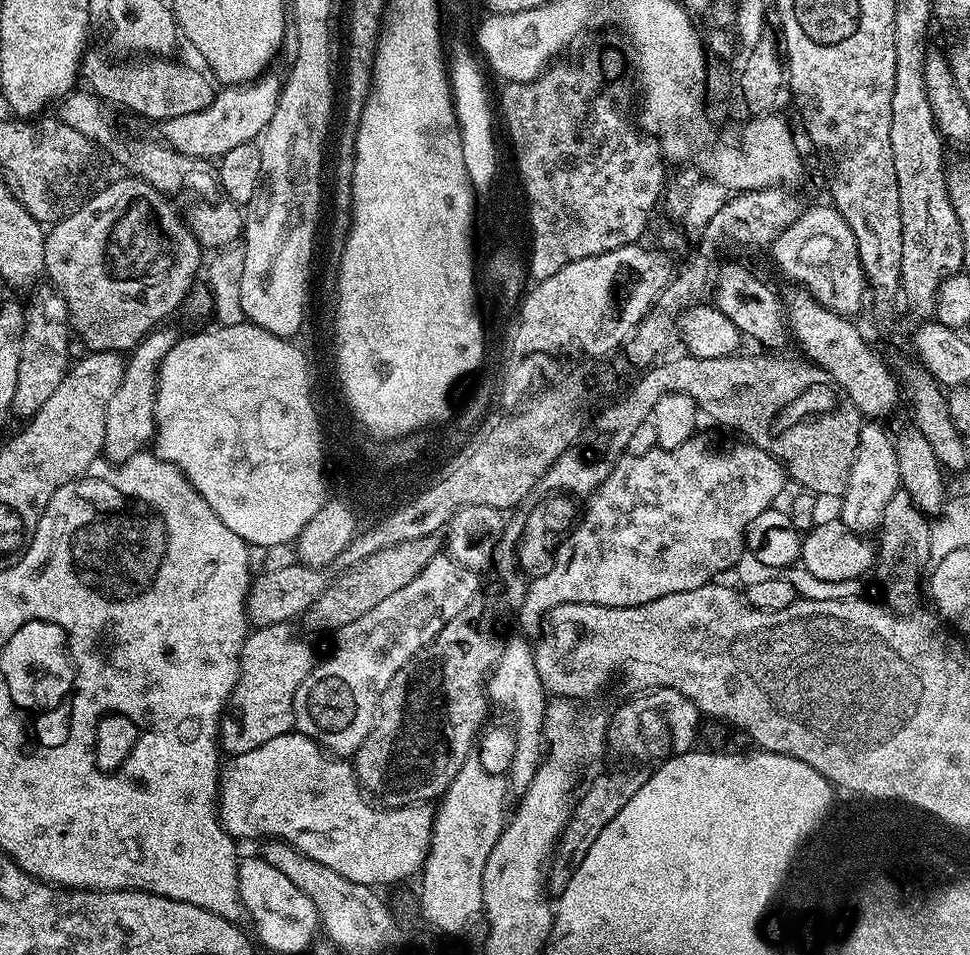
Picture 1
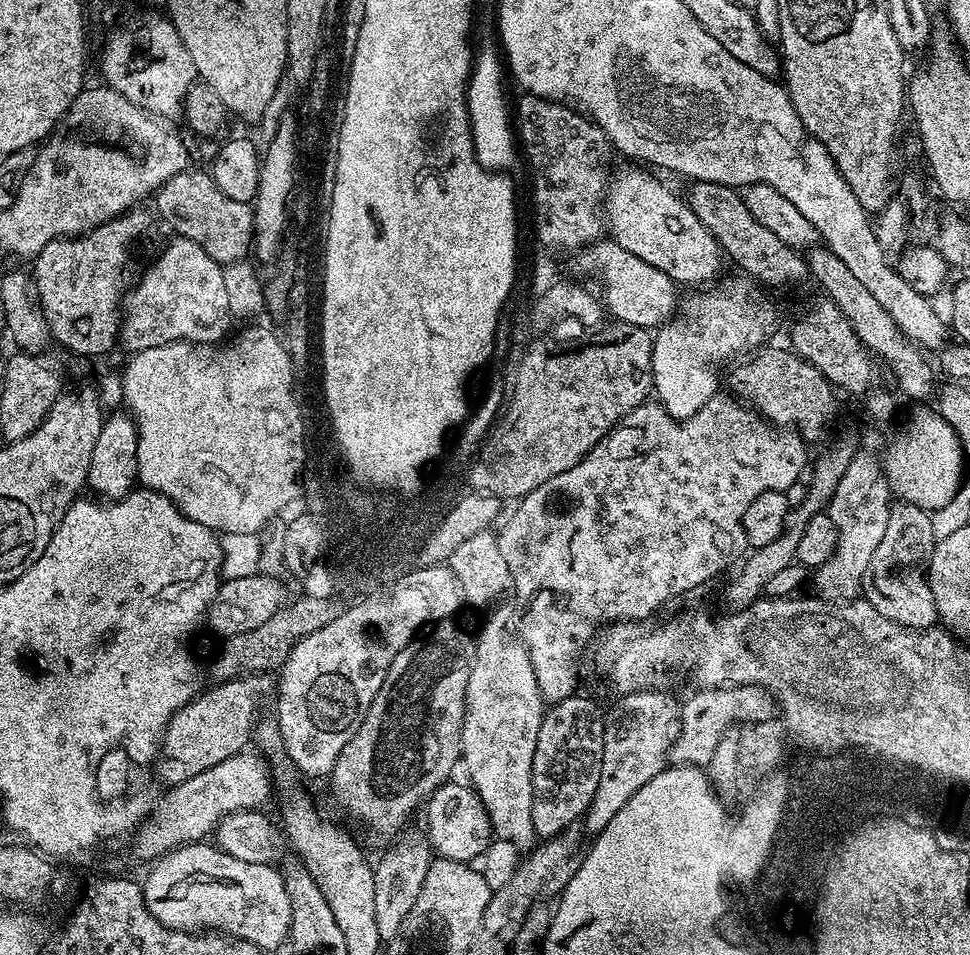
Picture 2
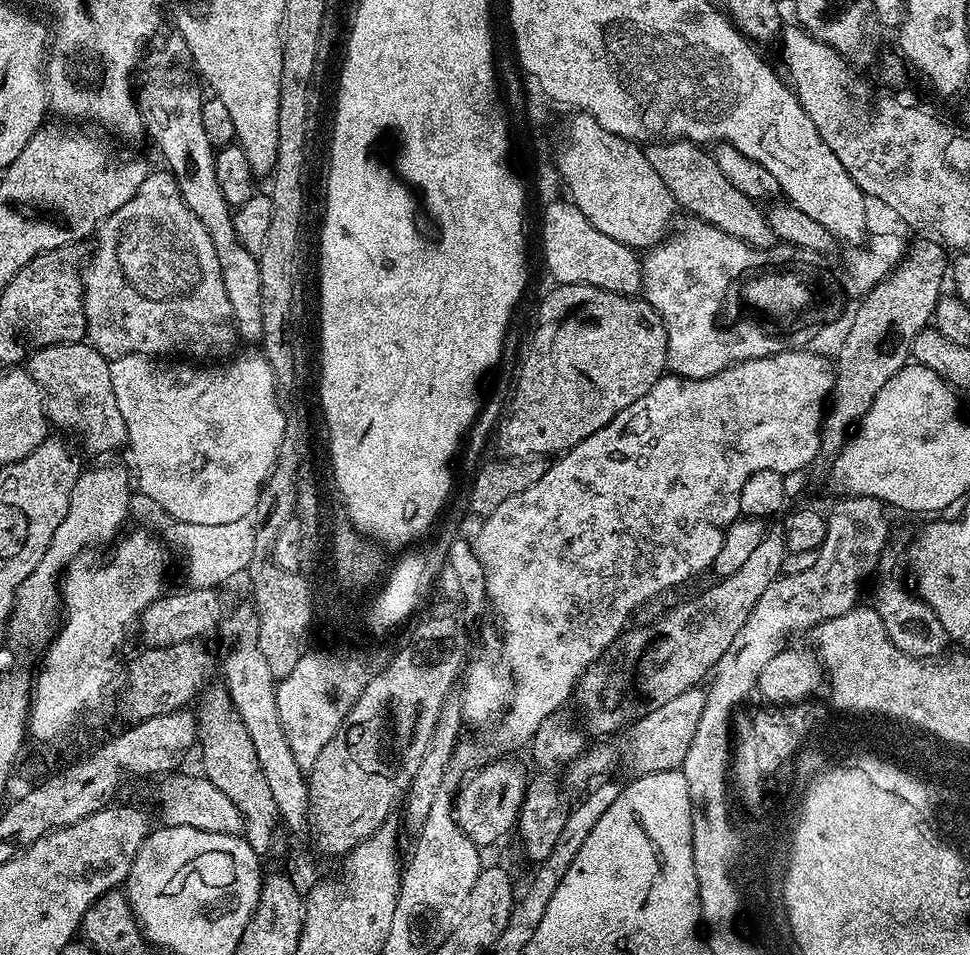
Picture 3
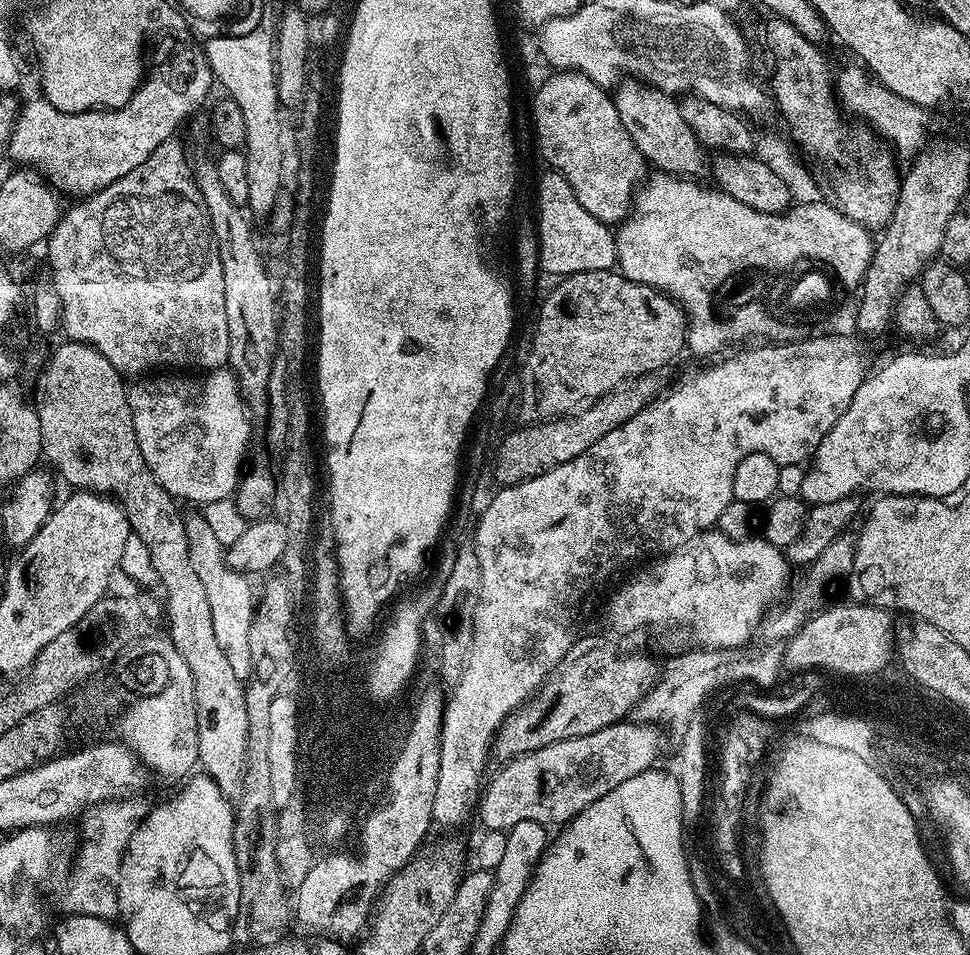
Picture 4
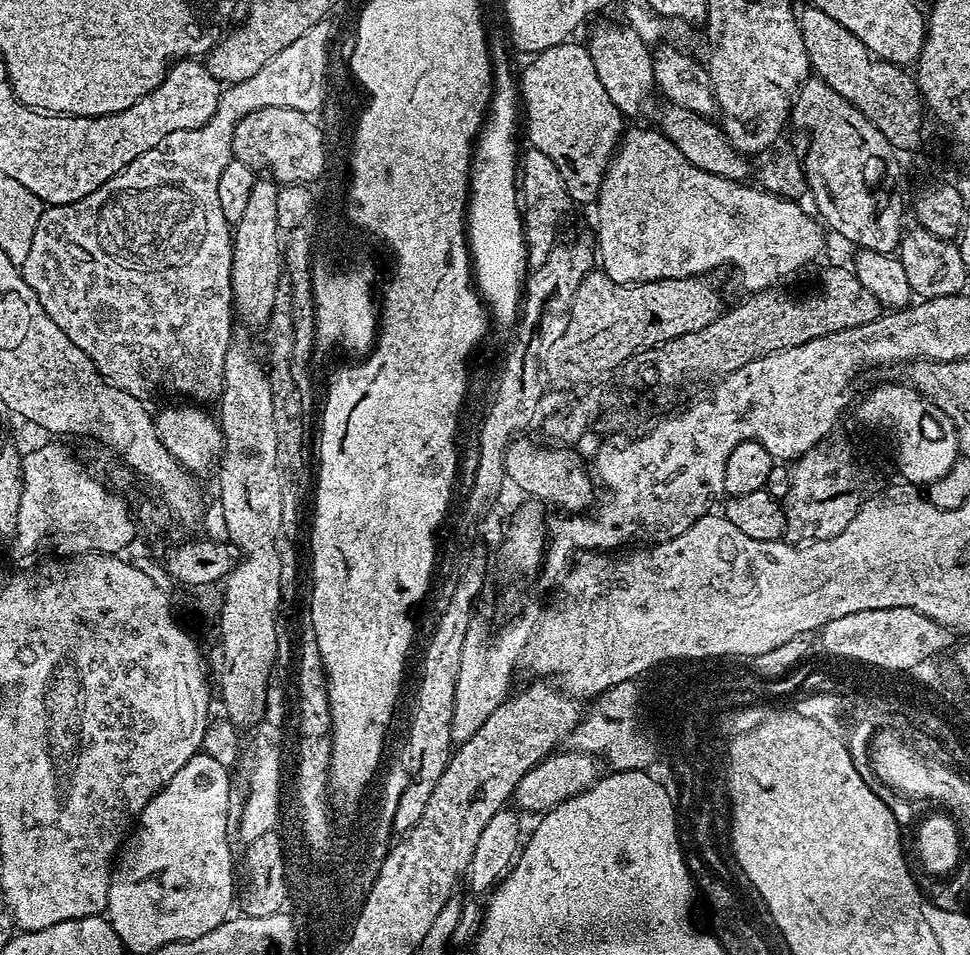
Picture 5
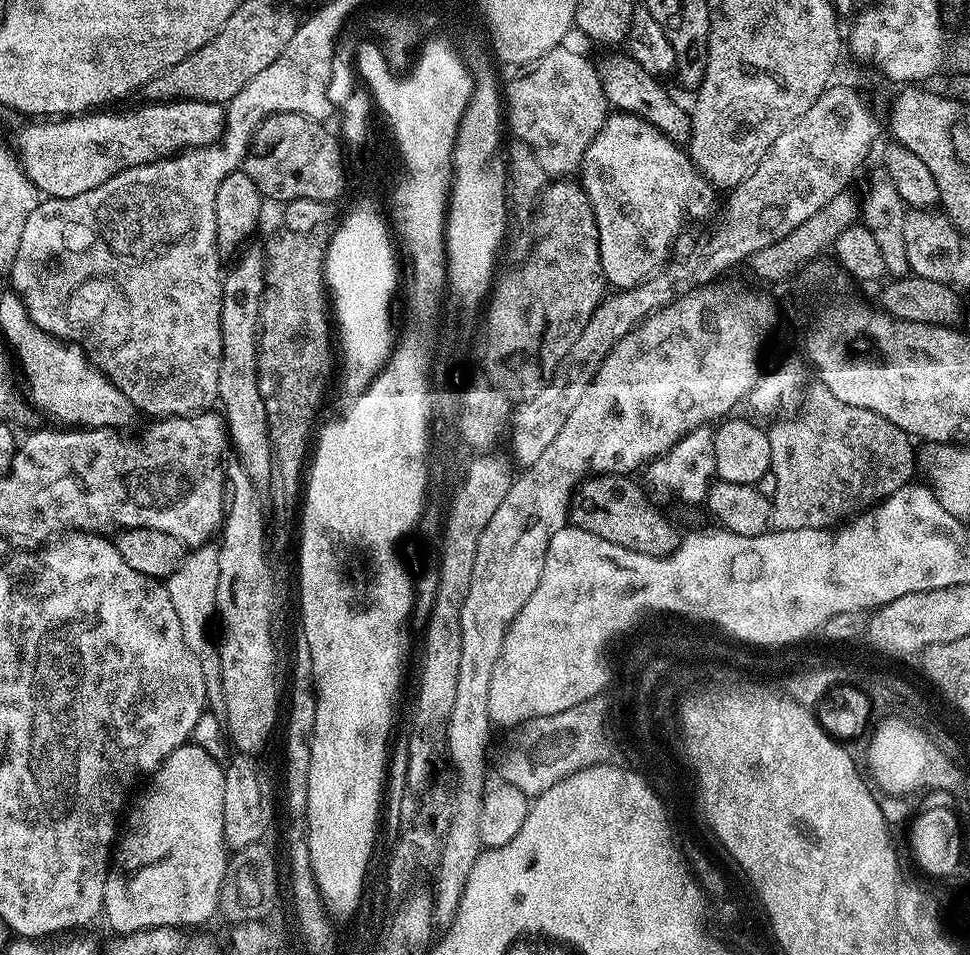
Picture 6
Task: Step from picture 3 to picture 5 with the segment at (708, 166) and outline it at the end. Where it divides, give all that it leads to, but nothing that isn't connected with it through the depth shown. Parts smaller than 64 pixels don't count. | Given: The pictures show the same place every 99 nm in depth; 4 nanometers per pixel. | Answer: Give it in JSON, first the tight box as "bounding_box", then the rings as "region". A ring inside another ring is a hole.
{"bounding_box":[586,22,656,118],"region":[[[621,22],[621,24],[600,24],[592,32],[592,37],[586,40],[586,47],[590,58],[594,62],[594,70],[598,70],[598,78],[602,81],[602,86],[606,90],[606,94],[610,94],[610,102],[614,102],[614,106],[618,106],[618,110],[626,118],[632,118],[632,116],[640,116],[648,107],[652,104],[652,92],[654,96],[654,89],[656,88],[656,79],[654,78],[654,66],[652,65],[653,53],[650,51],[649,45],[645,44],[644,39],[642,39],[634,29],[631,28],[627,23]]]}

